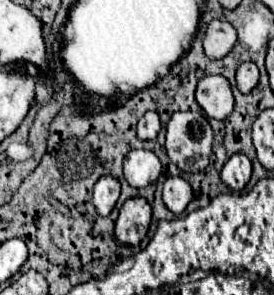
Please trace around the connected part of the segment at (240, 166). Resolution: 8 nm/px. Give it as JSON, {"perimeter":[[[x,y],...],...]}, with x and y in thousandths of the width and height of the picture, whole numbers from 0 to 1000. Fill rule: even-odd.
{"perimeter":[[[869,515],[847,522],[839,542],[810,569],[810,617],[832,624],[847,644],[883,644],[920,590],[920,549],[898,522]]]}

